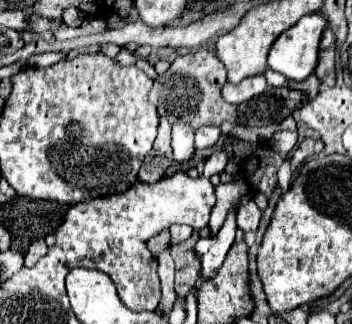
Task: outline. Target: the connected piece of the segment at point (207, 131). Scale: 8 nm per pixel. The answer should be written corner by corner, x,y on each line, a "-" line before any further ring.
201,126
195,130
195,146
197,148
211,148
219,140
221,130
215,126

